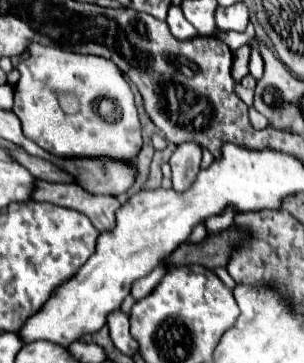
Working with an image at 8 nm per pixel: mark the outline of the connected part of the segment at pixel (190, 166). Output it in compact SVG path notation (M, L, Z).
M194 142L180 144L174 150L174 154L170 158L174 190L184 192L186 188L192 186L192 182L196 180L196 174L200 170L200 160L202 160L202 150Z

